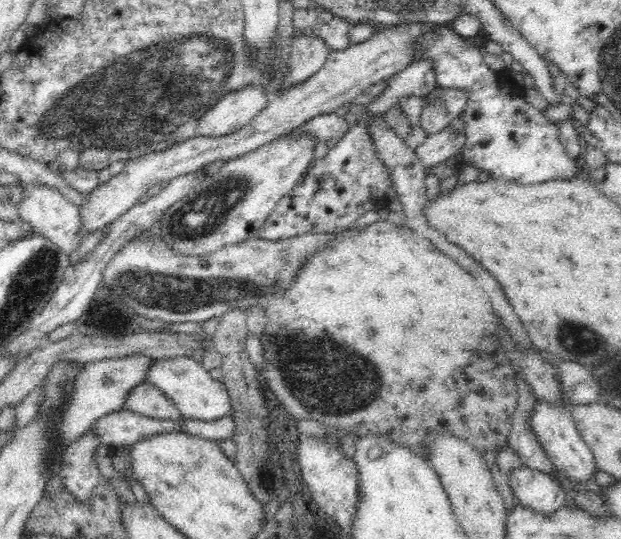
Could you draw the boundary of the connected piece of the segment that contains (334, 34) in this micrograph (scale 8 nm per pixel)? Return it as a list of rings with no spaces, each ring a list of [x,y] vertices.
[[[334,17],[332,21],[328,23],[315,22],[311,27],[307,29],[299,30],[299,32],[293,32],[293,39],[299,36],[319,36],[327,47],[331,50],[341,51],[346,47],[349,47],[349,40],[347,40],[347,33],[349,33],[350,23],[347,23],[341,18]]]

